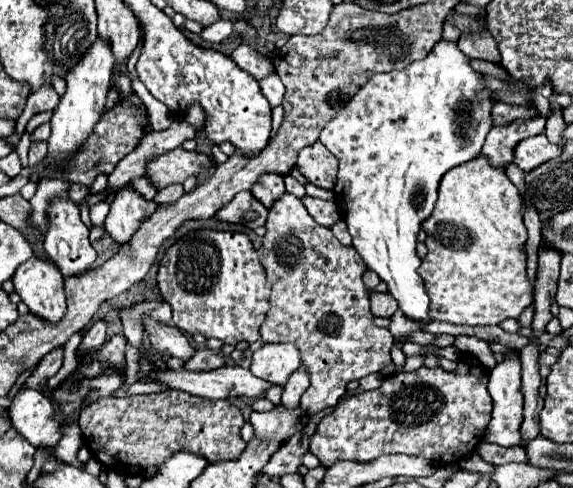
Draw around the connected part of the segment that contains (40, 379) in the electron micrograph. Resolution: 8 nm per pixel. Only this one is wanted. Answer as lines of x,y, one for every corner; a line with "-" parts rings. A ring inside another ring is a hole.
64,346
48,352
48,354
40,360
40,364
34,368
32,376
26,380
26,386
36,388
36,390
42,390
44,384
46,384
46,380
52,378
52,376
60,370
62,358
64,358

